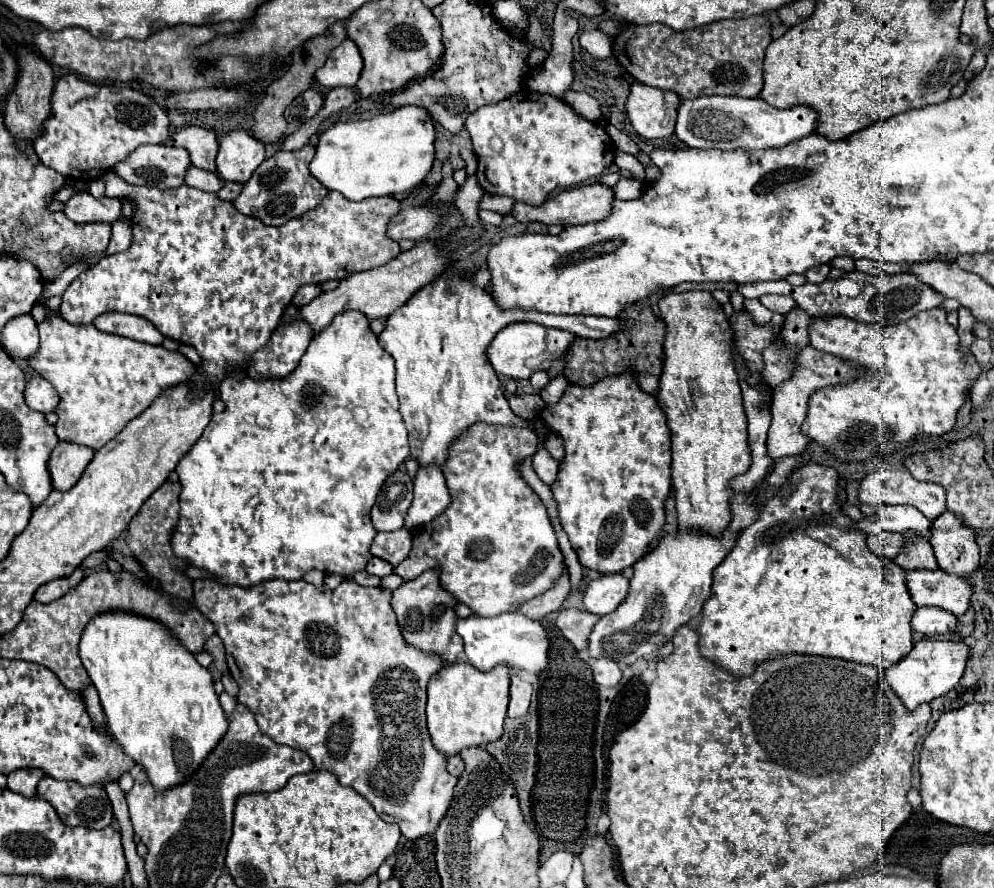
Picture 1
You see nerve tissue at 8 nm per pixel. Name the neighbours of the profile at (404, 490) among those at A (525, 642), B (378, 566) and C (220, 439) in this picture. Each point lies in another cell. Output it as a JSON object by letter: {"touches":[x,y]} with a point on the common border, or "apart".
{"A":"apart","B":"apart","C":{"touches":[376,498]}}

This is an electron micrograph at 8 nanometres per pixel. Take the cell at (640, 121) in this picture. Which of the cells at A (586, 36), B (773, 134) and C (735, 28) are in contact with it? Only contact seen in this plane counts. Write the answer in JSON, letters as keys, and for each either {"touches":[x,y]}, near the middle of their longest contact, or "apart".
{"A":"apart","B":{"touches":[676,118]},"C":{"touches":[657,87]}}

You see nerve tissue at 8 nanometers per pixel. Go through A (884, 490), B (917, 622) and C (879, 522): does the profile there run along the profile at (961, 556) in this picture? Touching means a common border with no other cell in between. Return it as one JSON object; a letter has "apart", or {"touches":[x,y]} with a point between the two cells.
{"A":{"touches":[939,515]},"B":"apart","C":{"touches":[930,530]}}

